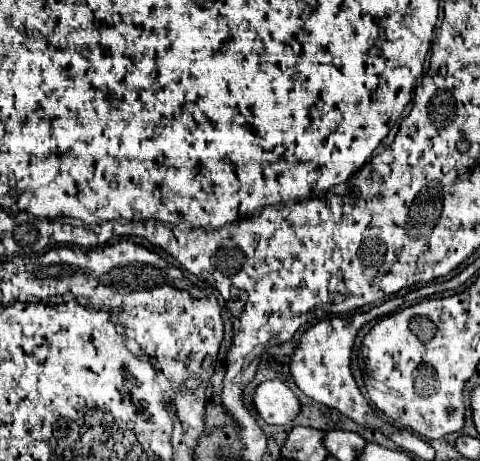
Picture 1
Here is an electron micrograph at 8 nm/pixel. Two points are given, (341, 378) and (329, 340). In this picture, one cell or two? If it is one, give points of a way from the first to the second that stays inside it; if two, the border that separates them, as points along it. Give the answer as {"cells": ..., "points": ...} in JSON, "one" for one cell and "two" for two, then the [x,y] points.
{"cells":"one","points":[[335,360]]}

